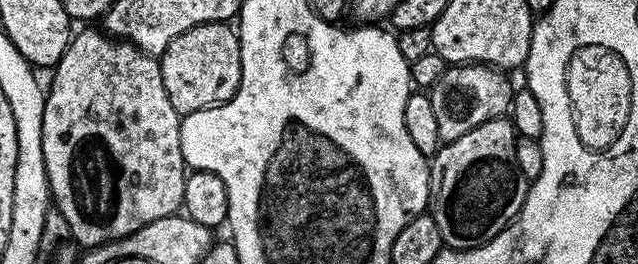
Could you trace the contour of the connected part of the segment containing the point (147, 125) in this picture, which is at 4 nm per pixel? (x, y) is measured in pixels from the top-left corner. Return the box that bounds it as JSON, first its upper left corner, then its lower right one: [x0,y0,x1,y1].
[41,27,187,247]

